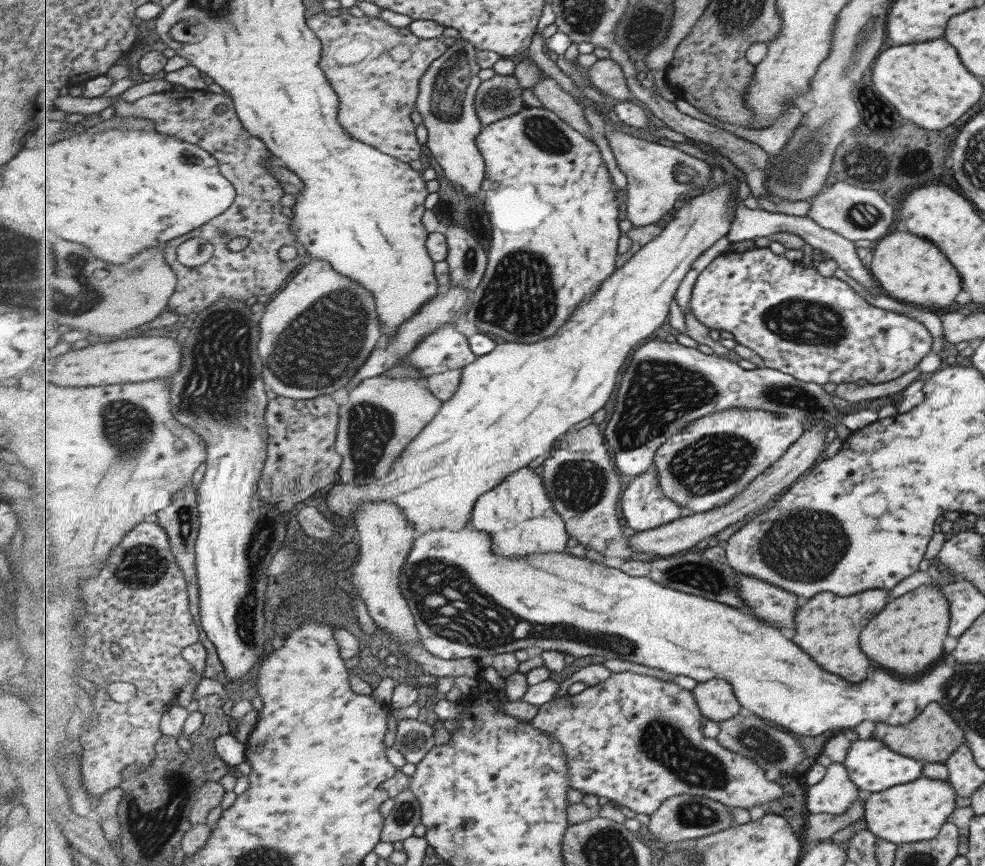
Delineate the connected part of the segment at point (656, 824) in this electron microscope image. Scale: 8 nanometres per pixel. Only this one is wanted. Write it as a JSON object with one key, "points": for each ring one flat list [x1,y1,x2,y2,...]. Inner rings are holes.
{"points":[[678,794,667,801,650,816,648,828,660,842,681,842,691,838,703,838,735,826,729,806,703,795]]}

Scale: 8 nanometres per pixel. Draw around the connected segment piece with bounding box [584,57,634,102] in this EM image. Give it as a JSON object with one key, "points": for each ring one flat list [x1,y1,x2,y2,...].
{"points":[[610,57,599,59,584,70,584,75,591,85,618,99,620,102,634,100,629,91,629,86,627,86,627,80,623,78,623,68,616,60]]}

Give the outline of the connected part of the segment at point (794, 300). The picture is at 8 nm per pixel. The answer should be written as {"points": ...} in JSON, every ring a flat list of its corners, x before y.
{"points":[[764,243,758,248,742,253,726,252,719,255,700,275,697,279,690,308,694,316,703,325,709,329,727,330,735,336,735,341,753,350,765,362,764,366,781,370,787,374,791,374,795,378,803,382,814,382,822,385,825,382,839,383,854,383,857,380,865,380,869,384,879,384,893,380,910,370,917,368,919,360,932,350,932,336,929,331,916,320,902,314,895,314,882,308,871,306,862,296,857,295,851,287,837,277,824,277,820,275,815,268,803,268,803,265,798,261,787,260,784,255,777,255,771,252,768,246]]}

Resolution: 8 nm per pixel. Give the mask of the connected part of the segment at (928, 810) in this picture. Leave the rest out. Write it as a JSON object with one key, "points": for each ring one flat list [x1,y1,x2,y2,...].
{"points":[[921,776,911,782,864,796,863,819,866,822,866,829,877,839,900,845,933,838,954,811,956,792,948,779,939,780]]}

